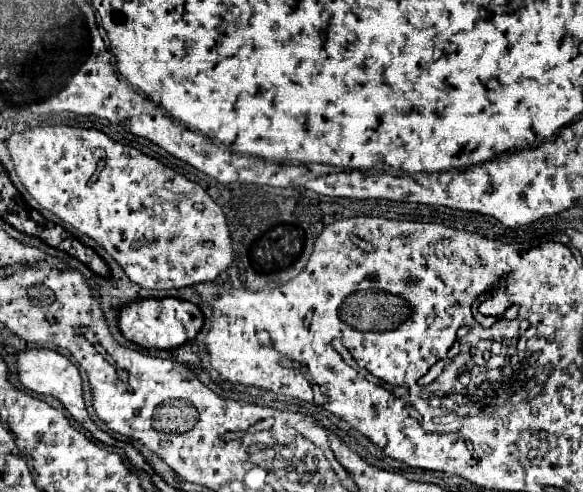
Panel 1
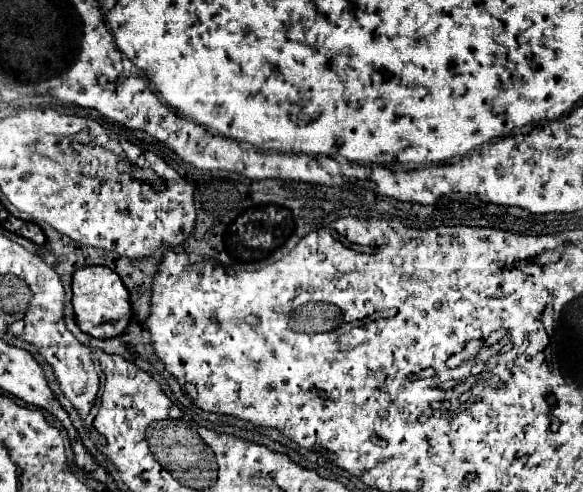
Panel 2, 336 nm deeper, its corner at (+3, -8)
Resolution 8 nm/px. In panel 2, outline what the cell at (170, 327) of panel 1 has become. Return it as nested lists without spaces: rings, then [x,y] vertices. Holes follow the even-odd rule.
[[[86,266],[72,276],[72,306],[78,328],[94,338],[120,336],[132,320],[130,294],[124,288],[120,276],[106,266]]]

